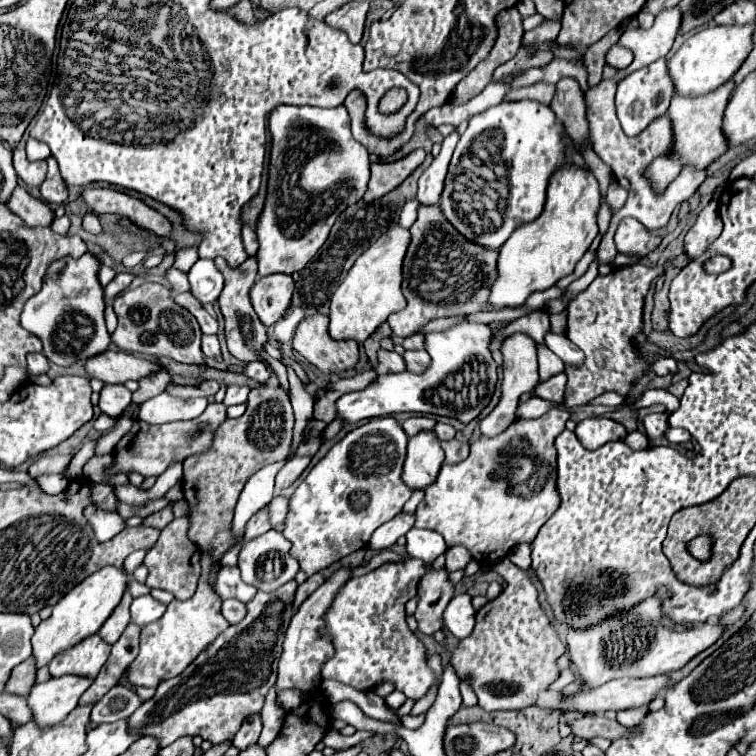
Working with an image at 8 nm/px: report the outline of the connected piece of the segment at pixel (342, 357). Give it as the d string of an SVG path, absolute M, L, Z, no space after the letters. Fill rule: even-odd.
M313 315L299 323L293 349L325 375L341 375L359 361L355 341L331 341L327 333L327 315Z

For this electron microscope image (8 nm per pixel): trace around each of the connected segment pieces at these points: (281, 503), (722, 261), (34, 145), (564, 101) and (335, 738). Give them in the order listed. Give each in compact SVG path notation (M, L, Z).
M273 497L271 503L267 503L267 513L269 513L269 521L271 521L271 527L275 527L277 531L283 529L283 521L285 521L285 515L287 515L287 499L285 497Z
M713 255L703 265L705 265L707 273L721 273L721 271L731 269L731 259L725 255Z
M27 139L27 159L29 161L41 161L41 159L49 159L51 153L49 153L49 147L37 139Z
M563 77L557 83L557 91L551 101L551 109L557 115L557 119L565 125L565 131L573 139L575 145L589 139L587 137L587 119L585 119L585 101L581 85L571 79Z
M332 729L326 734L322 742L326 747L331 747L338 751L353 747L367 738L372 737L374 734L369 731L358 730L351 736L344 736L337 730Z

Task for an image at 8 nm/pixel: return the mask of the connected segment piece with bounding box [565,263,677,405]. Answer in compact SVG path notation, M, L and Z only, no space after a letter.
M631 265L619 267L609 275L599 275L585 293L577 295L569 303L569 325L567 337L585 353L585 363L581 367L565 369L567 375L567 405L587 403L589 399L614 391L627 397L637 379L641 379L649 369L657 375L667 375L677 371L675 359L669 355L643 357L635 345L635 337L643 333L643 303L653 281L663 273L659 265Z

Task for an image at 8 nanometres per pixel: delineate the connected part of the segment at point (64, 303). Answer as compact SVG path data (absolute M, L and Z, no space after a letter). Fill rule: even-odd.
M85 251L81 257L63 257L51 261L43 289L31 297L21 313L21 325L43 341L43 353L55 365L67 367L75 361L107 351L111 337L105 325L105 293L99 283L101 259Z

